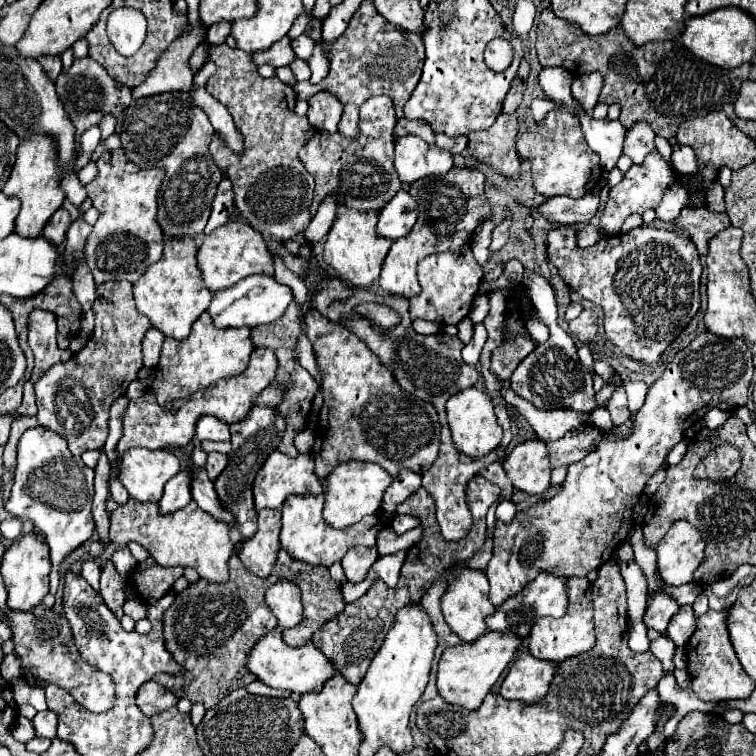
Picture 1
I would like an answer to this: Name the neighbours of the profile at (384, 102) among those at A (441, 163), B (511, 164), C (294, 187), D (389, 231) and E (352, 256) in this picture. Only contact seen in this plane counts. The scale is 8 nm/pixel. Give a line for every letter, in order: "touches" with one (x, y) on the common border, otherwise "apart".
A: touches (394, 166)
B: apart
C: touches (307, 172)
D: touches (392, 197)
E: touches (358, 209)

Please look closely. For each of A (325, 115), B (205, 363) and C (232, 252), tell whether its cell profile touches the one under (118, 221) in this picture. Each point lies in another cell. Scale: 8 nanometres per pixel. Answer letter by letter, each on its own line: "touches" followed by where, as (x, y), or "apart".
A: apart
B: apart
C: apart

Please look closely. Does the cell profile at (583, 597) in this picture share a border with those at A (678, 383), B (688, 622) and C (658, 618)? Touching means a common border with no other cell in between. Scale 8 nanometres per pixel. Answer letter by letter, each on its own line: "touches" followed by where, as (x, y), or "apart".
A: touches (577, 575)
B: apart
C: apart

